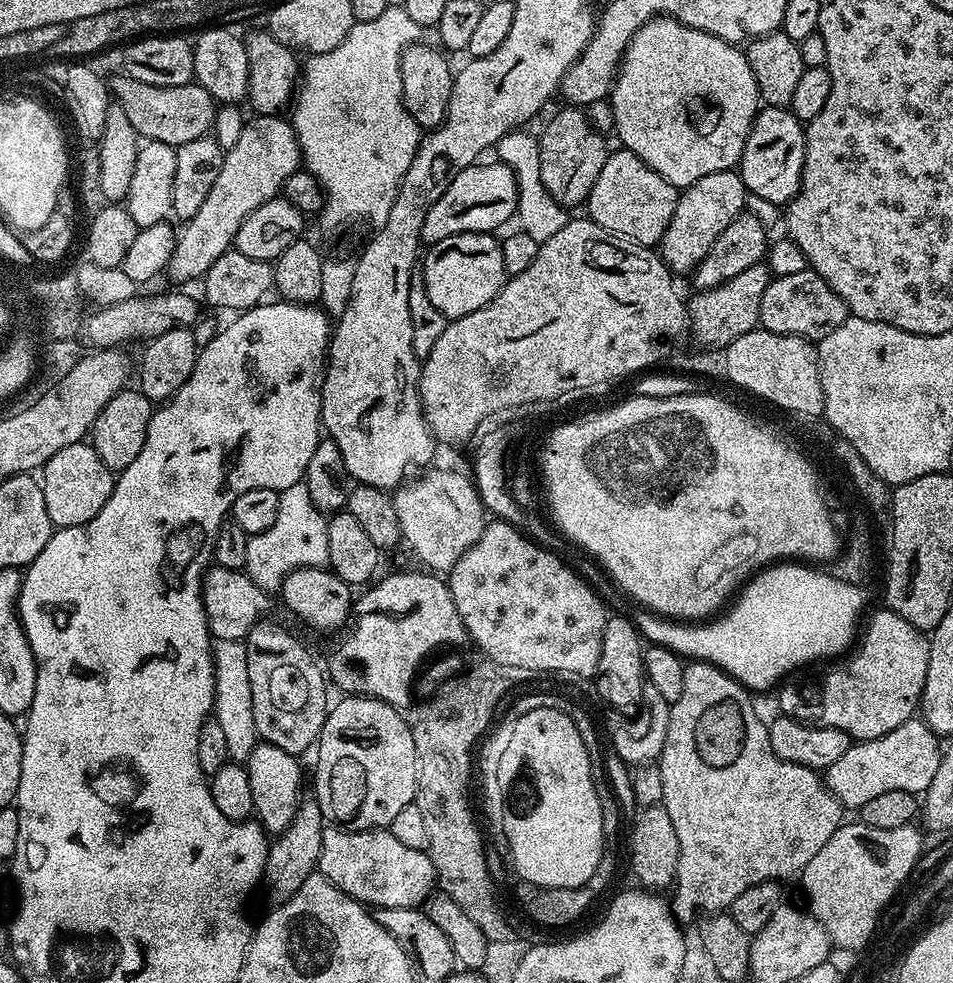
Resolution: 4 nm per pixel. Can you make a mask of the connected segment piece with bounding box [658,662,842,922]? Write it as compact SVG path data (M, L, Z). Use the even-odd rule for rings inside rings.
M692 662L684 669L682 698L678 698L678 702L672 704L670 726L666 730L666 742L662 746L658 767L662 776L662 806L670 814L670 822L674 822L674 834L678 834L680 843L678 870L674 881L676 893L670 896L672 915L680 922L692 919L695 921L701 915L700 908L705 908L703 911L708 914L727 909L738 894L742 894L748 888L753 888L756 884L761 884L763 880L784 882L787 876L792 876L795 872L796 875L803 873L810 858L814 858L814 854L818 854L818 850L822 850L822 846L830 842L830 838L839 830L842 823L842 817L840 817L842 805L825 784L823 775L815 768L786 762L778 758L778 754L774 754L768 737L768 724L760 721L760 716L756 713L756 708L748 696L751 696L749 689L732 679L727 672L707 662Z

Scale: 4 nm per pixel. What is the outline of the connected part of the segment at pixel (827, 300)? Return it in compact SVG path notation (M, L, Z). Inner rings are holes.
M805 270L769 279L766 294L762 294L759 327L765 332L803 336L805 340L819 342L826 334L834 334L849 315L848 304L830 290L828 283L817 272Z

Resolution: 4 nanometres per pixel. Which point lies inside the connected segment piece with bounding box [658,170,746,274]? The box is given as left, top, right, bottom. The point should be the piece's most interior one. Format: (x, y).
(702, 211)

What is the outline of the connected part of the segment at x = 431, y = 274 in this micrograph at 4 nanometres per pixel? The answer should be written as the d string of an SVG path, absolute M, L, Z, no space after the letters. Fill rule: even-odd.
M463 232L427 245L422 267L426 294L430 294L430 302L434 302L448 320L456 320L486 306L499 294L506 279L500 240L486 232Z

